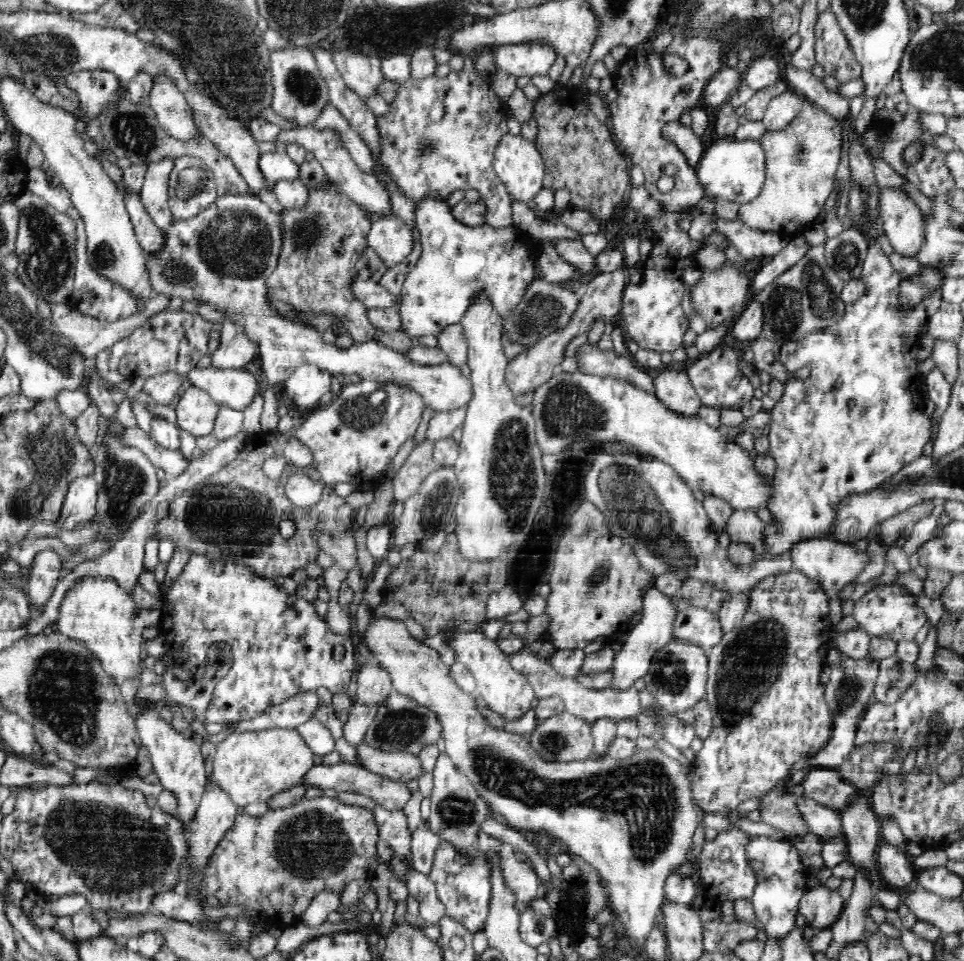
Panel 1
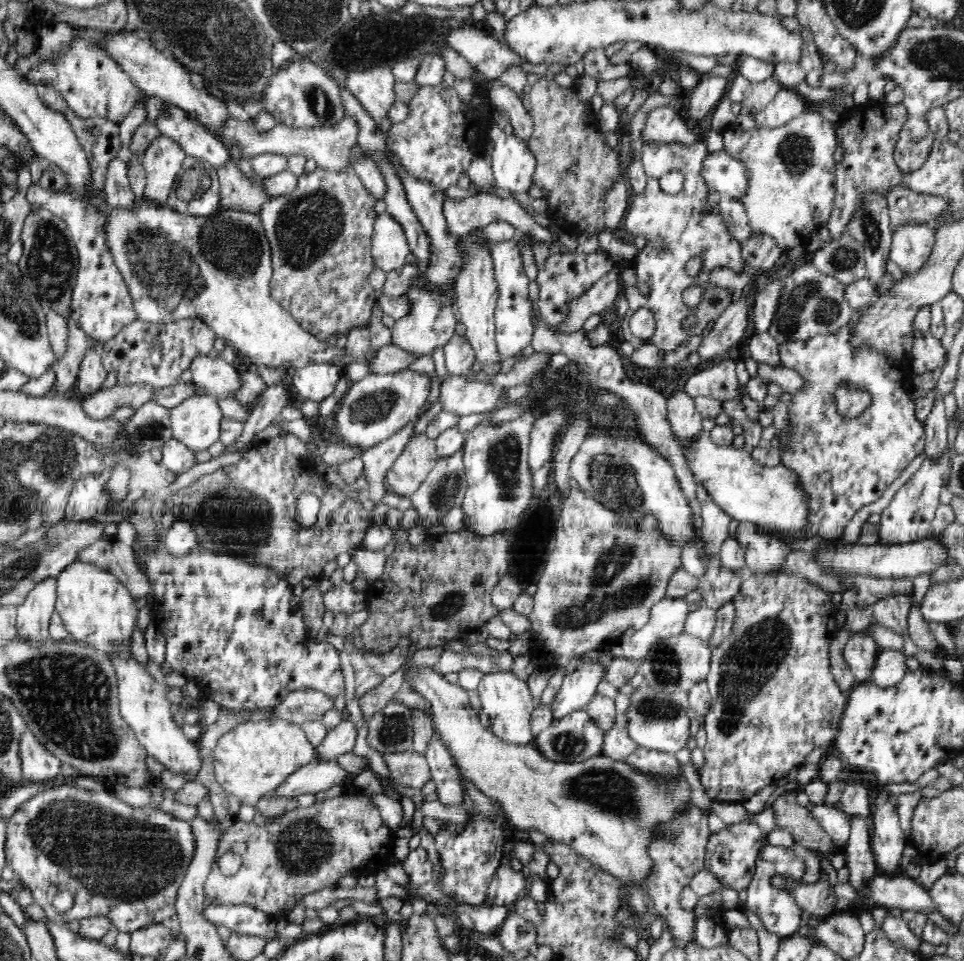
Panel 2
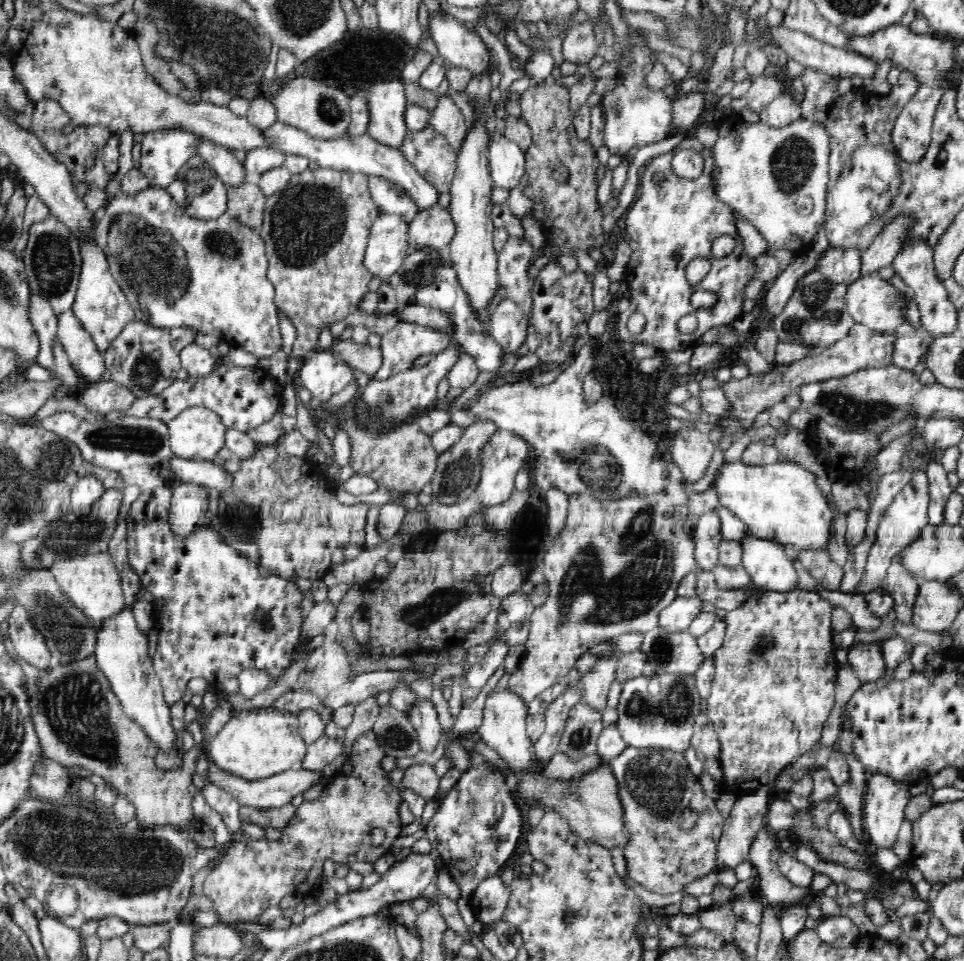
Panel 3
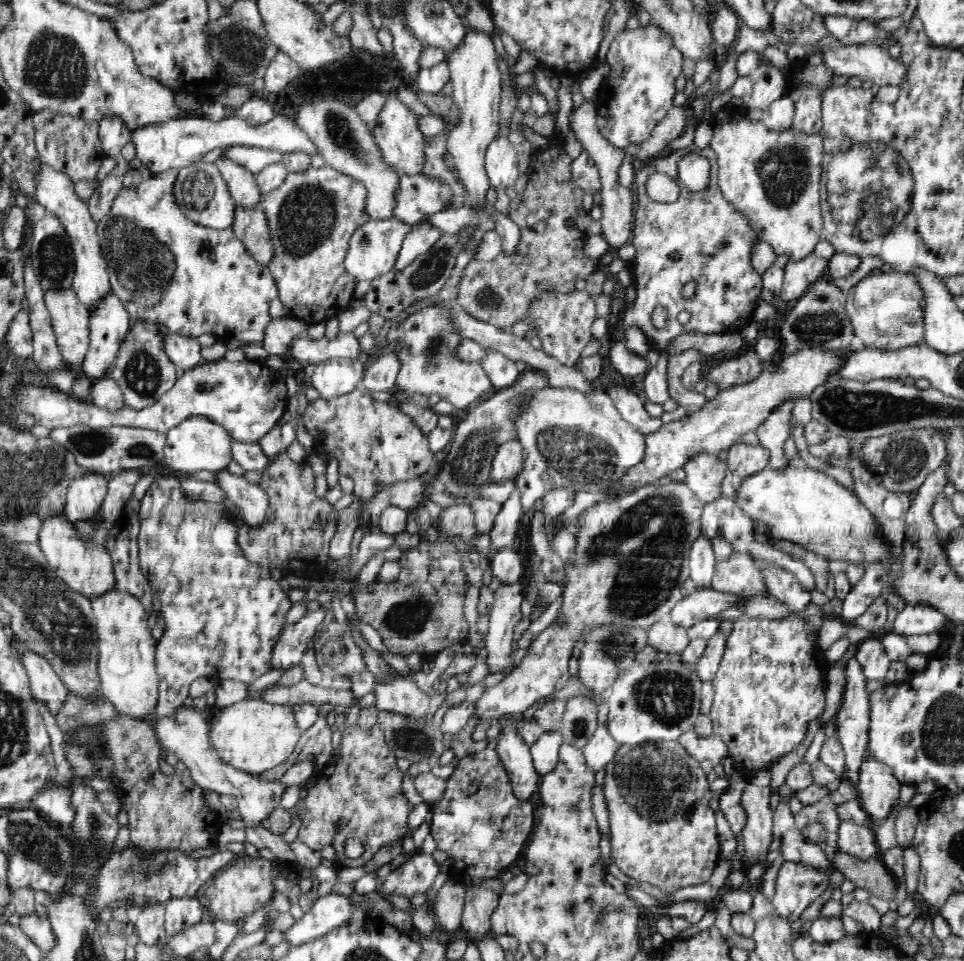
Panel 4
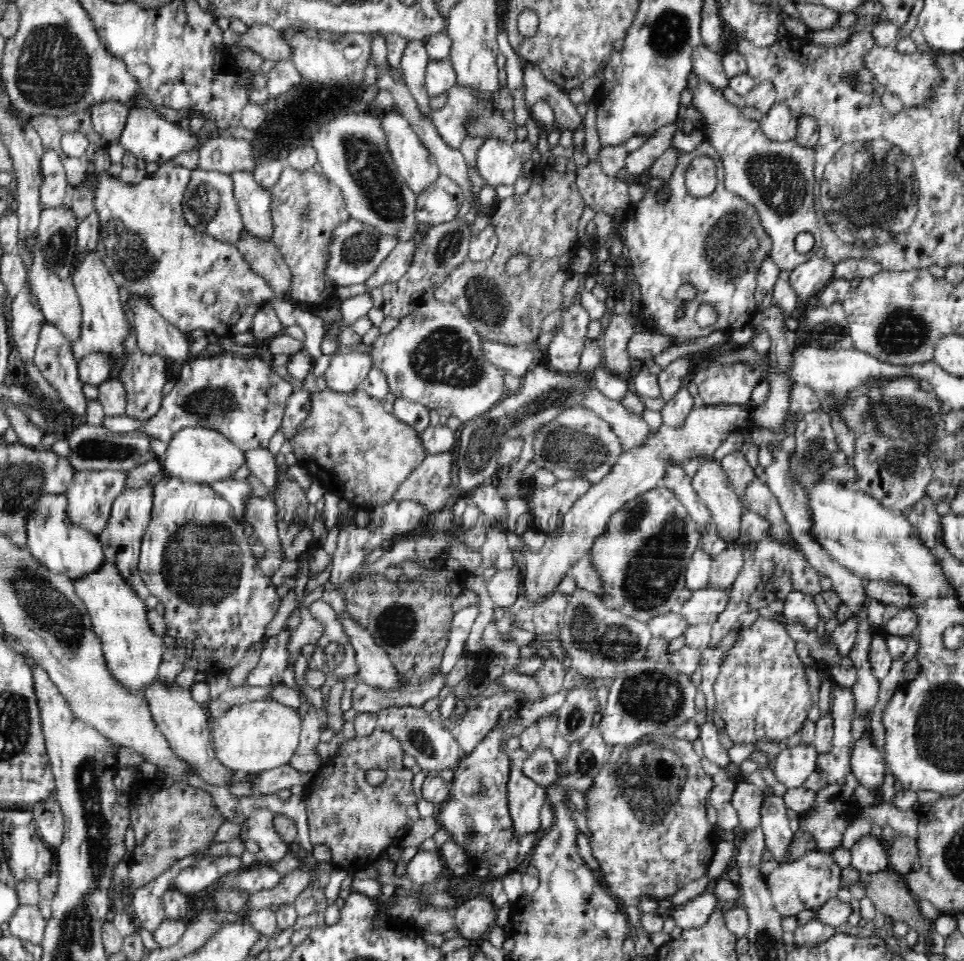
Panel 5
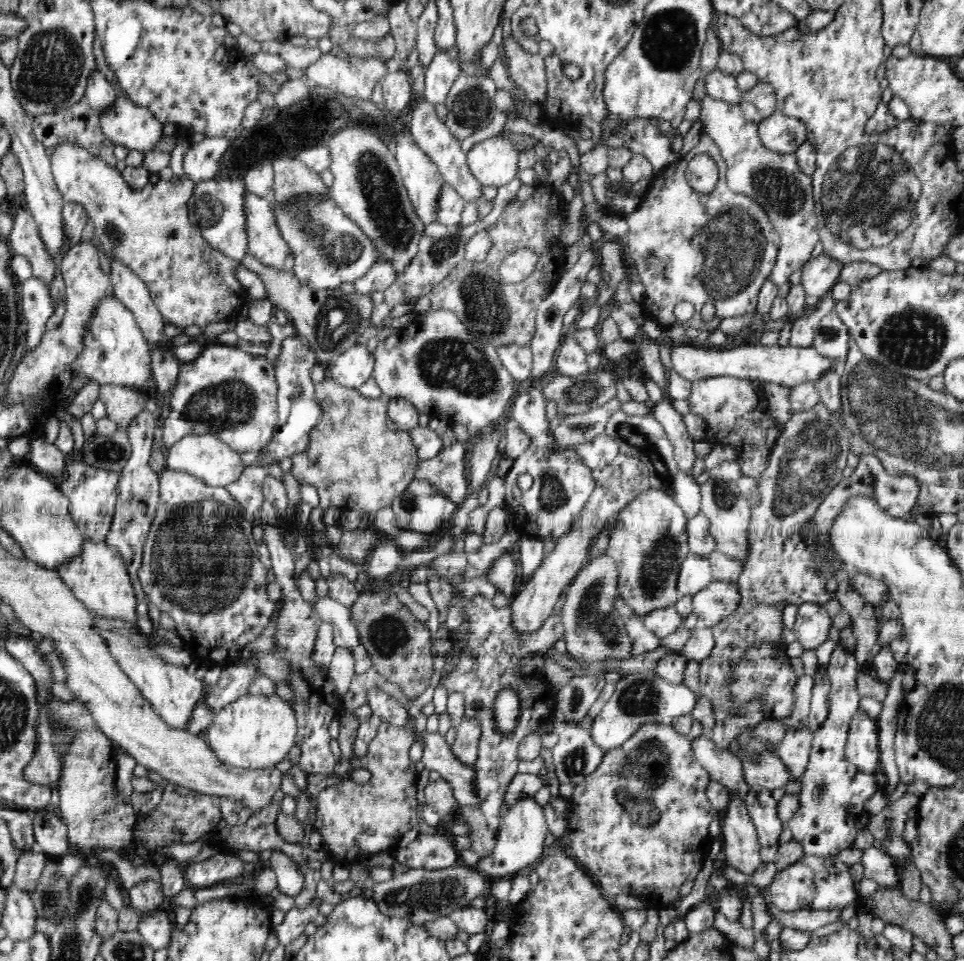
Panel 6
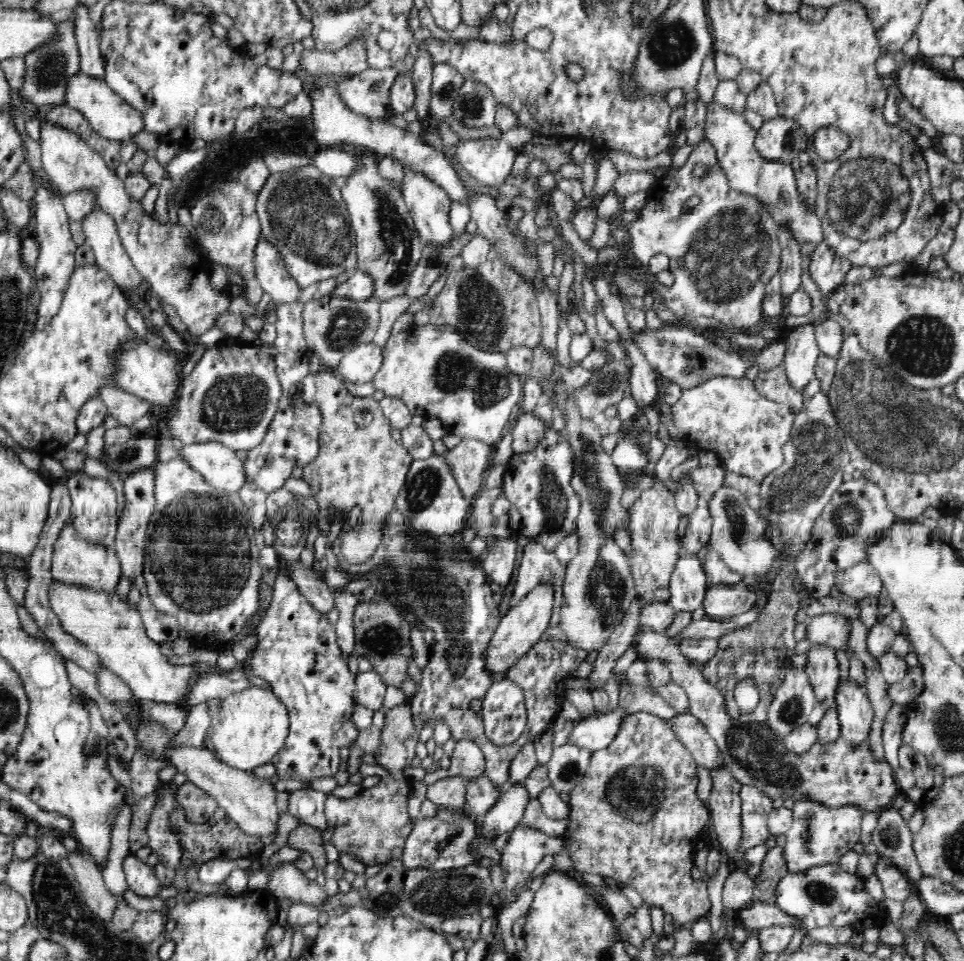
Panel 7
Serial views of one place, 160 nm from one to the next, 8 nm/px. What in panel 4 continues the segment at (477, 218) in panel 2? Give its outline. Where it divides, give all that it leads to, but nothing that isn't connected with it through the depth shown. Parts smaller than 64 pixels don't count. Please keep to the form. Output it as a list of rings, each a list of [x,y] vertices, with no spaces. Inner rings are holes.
[[[428,217],[418,222],[404,238],[398,262],[394,265],[396,272],[406,269],[418,256],[430,251],[444,234],[442,230],[436,229],[431,219],[432,217]]]

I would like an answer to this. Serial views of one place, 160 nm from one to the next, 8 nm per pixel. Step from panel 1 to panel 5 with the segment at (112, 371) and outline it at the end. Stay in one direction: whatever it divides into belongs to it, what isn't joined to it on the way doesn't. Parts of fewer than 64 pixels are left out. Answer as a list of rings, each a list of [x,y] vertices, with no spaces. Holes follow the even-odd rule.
[[[138,348],[126,358],[117,374],[126,389],[128,416],[148,419],[155,414],[163,399],[162,387],[170,378],[168,363],[163,357],[144,354]]]

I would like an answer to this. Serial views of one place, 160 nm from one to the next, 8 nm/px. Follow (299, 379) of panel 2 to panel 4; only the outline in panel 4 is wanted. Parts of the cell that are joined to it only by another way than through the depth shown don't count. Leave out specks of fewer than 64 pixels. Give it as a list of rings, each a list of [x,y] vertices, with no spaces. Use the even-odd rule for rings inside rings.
[[[330,358],[316,365],[311,384],[318,390],[322,400],[330,400],[356,391],[356,384],[362,380],[364,366],[359,360]]]

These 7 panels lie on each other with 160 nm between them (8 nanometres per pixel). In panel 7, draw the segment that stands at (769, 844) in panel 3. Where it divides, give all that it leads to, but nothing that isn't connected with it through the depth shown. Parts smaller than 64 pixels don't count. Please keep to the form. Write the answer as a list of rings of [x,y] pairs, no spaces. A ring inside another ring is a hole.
[[[691,713],[678,714],[668,721],[677,732],[677,738],[692,754],[697,765],[709,769],[725,768],[721,762],[720,748],[706,731],[703,723]]]

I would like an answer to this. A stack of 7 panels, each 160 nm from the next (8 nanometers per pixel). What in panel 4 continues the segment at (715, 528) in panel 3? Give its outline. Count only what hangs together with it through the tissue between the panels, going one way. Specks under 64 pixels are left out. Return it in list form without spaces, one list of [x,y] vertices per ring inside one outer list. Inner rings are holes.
[[[698,536],[689,552],[689,578],[699,588],[710,588],[717,561],[710,537]]]

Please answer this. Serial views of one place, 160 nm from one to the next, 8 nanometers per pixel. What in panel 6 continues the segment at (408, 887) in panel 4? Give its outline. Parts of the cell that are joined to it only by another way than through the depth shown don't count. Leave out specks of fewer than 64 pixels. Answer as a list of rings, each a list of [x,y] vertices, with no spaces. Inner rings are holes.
[[[439,828],[434,834],[420,833],[414,842],[408,844],[408,847],[397,847],[394,850],[390,850],[389,853],[394,853],[395,860],[400,863],[405,863],[407,867],[414,869],[445,869],[455,867],[457,864],[461,863],[459,852],[455,848],[453,838]]]

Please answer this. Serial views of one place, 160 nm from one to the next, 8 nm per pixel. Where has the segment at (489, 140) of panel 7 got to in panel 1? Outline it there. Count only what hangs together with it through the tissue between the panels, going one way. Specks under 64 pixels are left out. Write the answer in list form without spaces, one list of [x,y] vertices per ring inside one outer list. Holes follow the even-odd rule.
[[[510,133],[501,138],[494,153],[493,167],[511,197],[520,202],[532,201],[543,188],[545,164],[537,146],[520,135]]]

